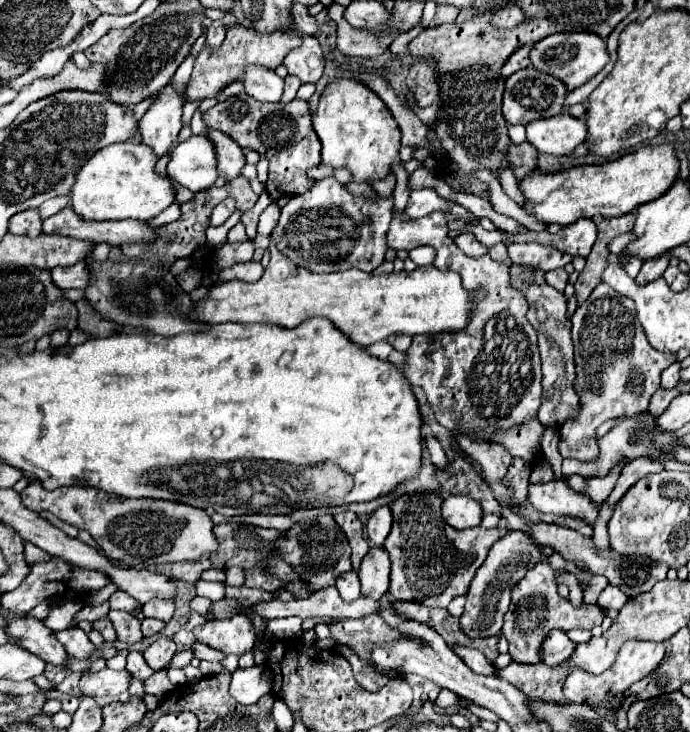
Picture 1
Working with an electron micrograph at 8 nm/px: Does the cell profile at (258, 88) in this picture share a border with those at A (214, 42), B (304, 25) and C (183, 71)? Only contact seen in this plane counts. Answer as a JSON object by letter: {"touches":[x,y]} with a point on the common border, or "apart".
{"A":"apart","B":"apart","C":"apart"}

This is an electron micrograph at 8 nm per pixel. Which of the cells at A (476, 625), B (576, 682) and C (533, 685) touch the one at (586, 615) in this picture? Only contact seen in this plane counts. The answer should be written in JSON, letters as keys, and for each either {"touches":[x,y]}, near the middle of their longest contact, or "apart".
{"A":{"touches":[511,593]},"B":"apart","C":{"touches":[526,663]}}

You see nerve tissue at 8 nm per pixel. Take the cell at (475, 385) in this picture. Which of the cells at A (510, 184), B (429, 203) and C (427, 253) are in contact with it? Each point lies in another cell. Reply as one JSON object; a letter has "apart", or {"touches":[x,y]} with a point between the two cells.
{"A":"apart","B":{"touches":[428,214]},"C":{"touches":[428,245]}}

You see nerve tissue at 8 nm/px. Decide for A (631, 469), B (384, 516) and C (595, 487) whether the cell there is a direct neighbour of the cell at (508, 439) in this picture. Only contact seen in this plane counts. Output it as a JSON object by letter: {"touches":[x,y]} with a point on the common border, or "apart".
{"A":"apart","B":"apart","C":"apart"}

